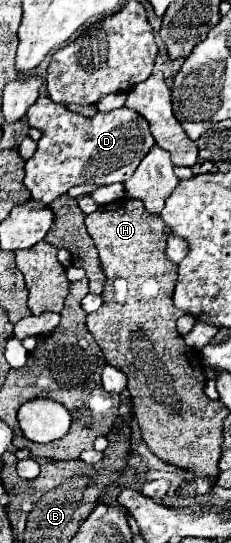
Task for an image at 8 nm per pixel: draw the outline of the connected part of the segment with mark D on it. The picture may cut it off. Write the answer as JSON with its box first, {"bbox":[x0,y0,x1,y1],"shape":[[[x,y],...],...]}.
{"bbox":[24,95,154,205],"shape":[[[40,95],[28,109],[26,119],[30,127],[44,131],[44,135],[38,141],[34,157],[26,161],[24,185],[32,193],[32,199],[42,201],[44,205],[50,205],[74,185],[126,183],[154,145],[148,121],[128,107],[84,117],[82,113],[72,113],[64,105],[50,101],[50,97]]]}

